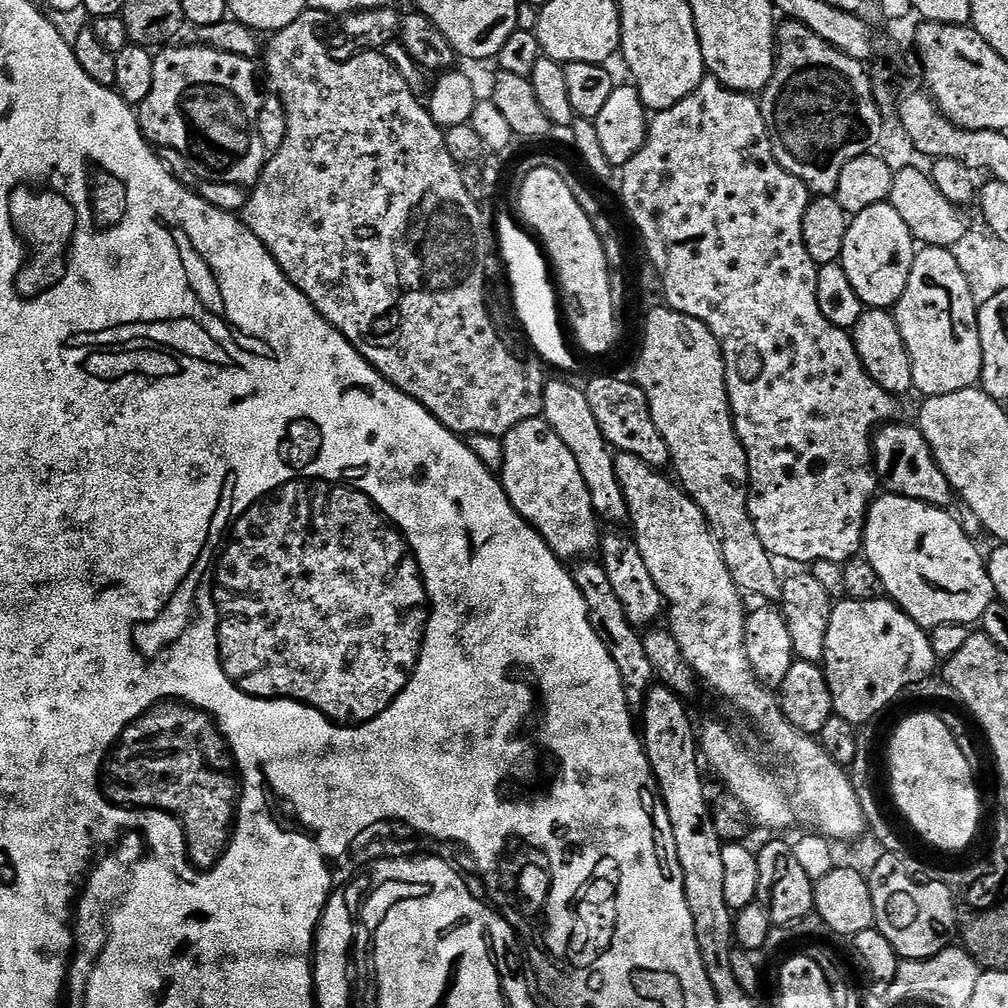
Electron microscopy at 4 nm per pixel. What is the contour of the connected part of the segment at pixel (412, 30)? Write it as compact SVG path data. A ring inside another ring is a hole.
M389 6L387 8L372 8L364 9L360 12L347 13L344 22L344 34L346 42L350 49L349 51L373 51L379 49L382 40L389 39L400 26L398 30L398 42L403 46L407 53L419 67L426 72L439 73L443 70L451 69L456 62L456 55L450 47L449 42L441 32L432 27L429 20L425 16L417 12L410 12L400 24L400 18L395 7ZM380 38L382 38L380 40Z

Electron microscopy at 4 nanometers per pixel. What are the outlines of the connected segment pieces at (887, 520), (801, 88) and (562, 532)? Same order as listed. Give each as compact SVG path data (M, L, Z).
M880 494L873 499L868 506L868 519L864 521L864 543L862 545L862 556L870 562L870 566L874 566L878 578L882 578L882 586L886 593L887 599L901 608L916 625L925 630L931 630L942 626L943 624L963 624L972 626L972 623L983 621L986 610L994 602L996 591L990 582L990 574L988 573L988 565L985 557L980 556L980 552L976 549L976 544L970 537L964 533L964 528L951 516L948 508L939 508L933 504L926 502L918 502L914 498L906 498L905 496L893 496L891 494Z
M785 19L783 23L776 29L776 68L759 97L772 153L787 172L808 187L813 197L835 196L842 166L875 149L886 118L872 93L873 77L868 77L861 61L839 52L834 45L818 38L814 30L796 20Z
M543 418L516 424L503 441L502 490L508 496L510 507L547 542L549 553L557 561L576 562L591 557L597 551L602 531L596 525L598 517L590 502L590 490L586 490L582 470L578 470L570 446L554 434Z

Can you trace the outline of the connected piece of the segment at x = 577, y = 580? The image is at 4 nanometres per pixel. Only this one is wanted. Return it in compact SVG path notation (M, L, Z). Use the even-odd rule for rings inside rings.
M588 558L577 563L571 569L571 573L573 585L579 588L581 596L586 598L588 623L595 630L596 635L604 639L605 649L612 655L612 667L620 672L622 691L628 695L629 701L643 701L654 676L652 663L644 649L641 633L626 618L626 610L622 610L622 602L618 602L618 594L614 594L614 586L610 586L610 578L606 578L603 563Z

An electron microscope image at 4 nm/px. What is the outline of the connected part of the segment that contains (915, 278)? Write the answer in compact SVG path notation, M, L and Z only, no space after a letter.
M924 246L917 251L916 257L914 258L914 266L910 266L910 278L906 282L906 290L902 294L902 298L895 306L894 315L898 322L898 330L902 330L902 340L906 346L908 353L910 354L910 364L912 366L912 387L918 393L921 392L921 397L927 398L929 396L941 396L942 394L954 394L958 390L966 390L967 388L973 387L977 383L978 374L982 370L982 342L980 341L980 335L978 334L978 305L974 294L970 290L970 282L966 282L966 274L962 272L962 266L958 266L958 258L954 258L951 248L933 248L931 246Z

